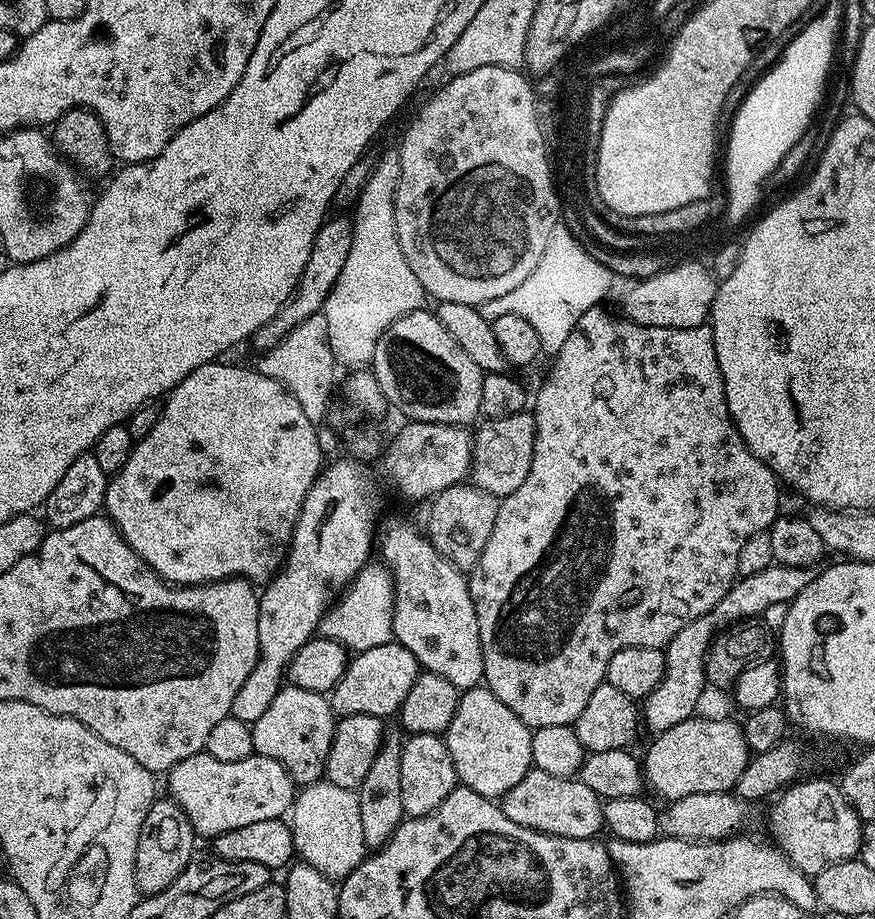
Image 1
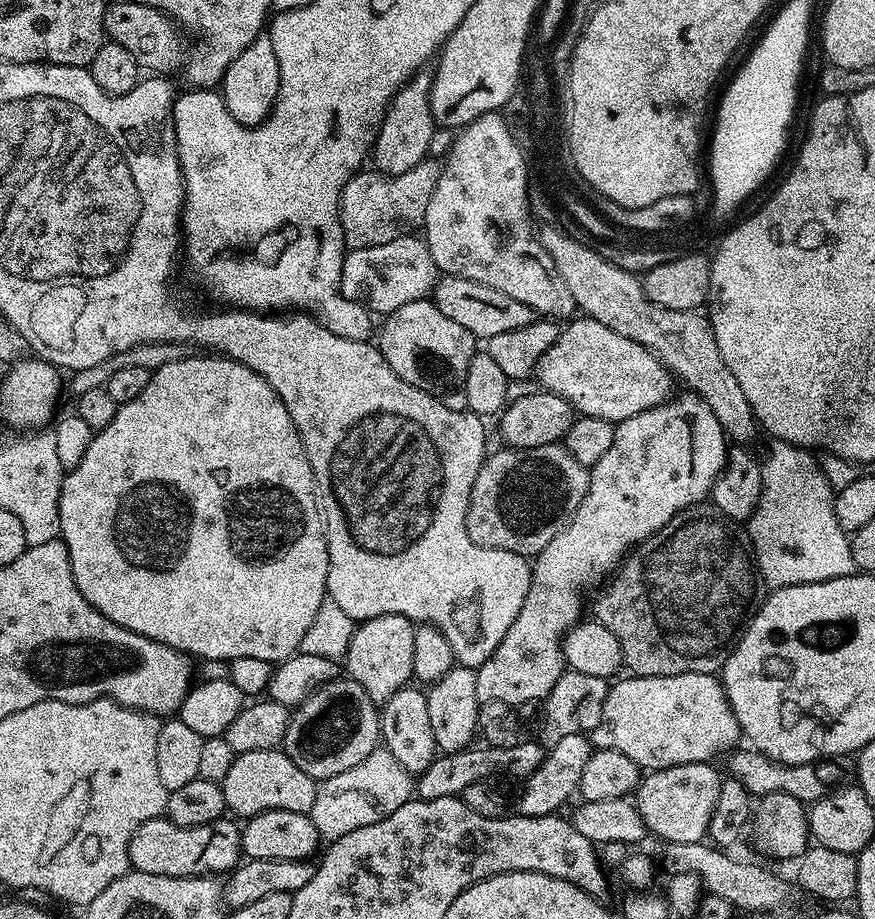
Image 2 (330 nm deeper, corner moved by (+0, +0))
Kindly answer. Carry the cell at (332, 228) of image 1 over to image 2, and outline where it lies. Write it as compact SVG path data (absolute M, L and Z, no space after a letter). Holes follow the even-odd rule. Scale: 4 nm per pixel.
M421 70L396 91L396 97L389 104L384 121L380 123L380 132L374 145L375 167L381 173L387 176L405 174L433 151L432 139L436 136L438 120L432 115L431 86L432 76Z

